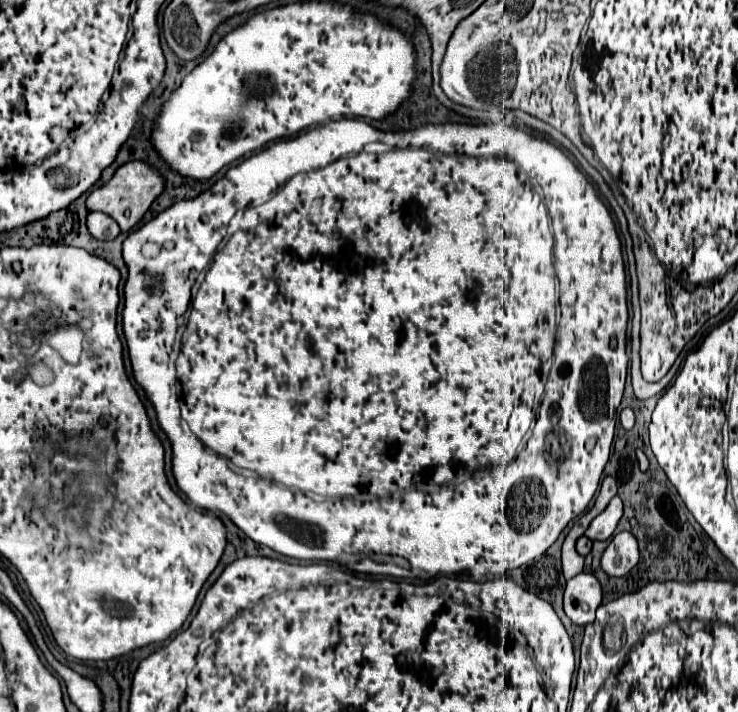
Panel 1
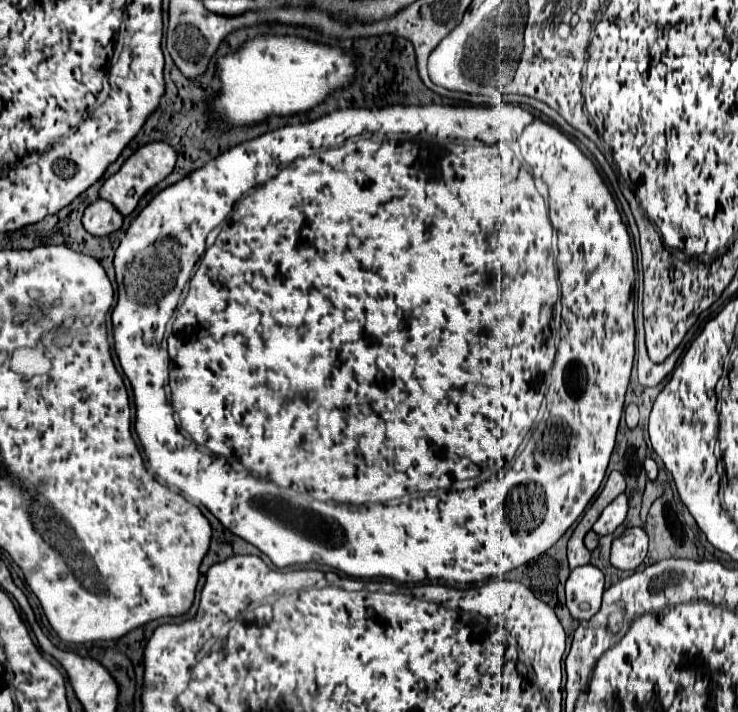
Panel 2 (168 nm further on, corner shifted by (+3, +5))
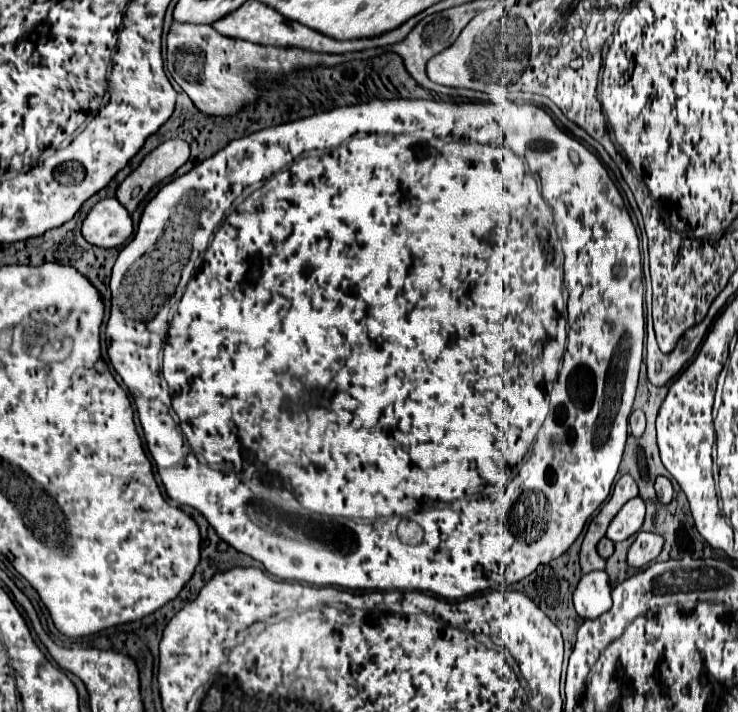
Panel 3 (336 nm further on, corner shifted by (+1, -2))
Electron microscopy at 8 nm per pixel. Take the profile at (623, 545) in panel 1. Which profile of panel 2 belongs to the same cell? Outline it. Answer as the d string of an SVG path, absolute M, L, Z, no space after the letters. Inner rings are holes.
M626 528L612 544L610 562L620 570L636 570L648 552L648 534L642 528Z

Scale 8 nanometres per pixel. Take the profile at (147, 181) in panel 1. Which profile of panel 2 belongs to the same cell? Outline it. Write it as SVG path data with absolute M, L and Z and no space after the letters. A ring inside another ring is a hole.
M156 142L156 144L146 144L142 148L138 148L120 168L120 172L116 172L114 176L110 176L104 186L100 188L100 198L110 200L116 208L120 208L120 212L124 216L128 216L140 202L140 198L152 188L156 186L160 180L164 180L172 168L176 164L176 150L170 144L164 142Z

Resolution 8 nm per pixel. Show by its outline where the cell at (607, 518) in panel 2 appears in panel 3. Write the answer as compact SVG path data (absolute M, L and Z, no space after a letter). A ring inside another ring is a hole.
M634 497L630 499L618 513L616 517L612 519L608 531L606 531L606 537L610 541L624 541L628 539L630 535L634 535L640 527L642 527L642 521L644 521L644 501L640 497Z

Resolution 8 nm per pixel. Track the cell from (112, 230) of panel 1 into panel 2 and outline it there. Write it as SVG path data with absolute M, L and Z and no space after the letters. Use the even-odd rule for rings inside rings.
M102 198L92 202L82 216L82 224L92 236L108 236L116 232L122 226L122 220L124 216L114 208L114 204Z

